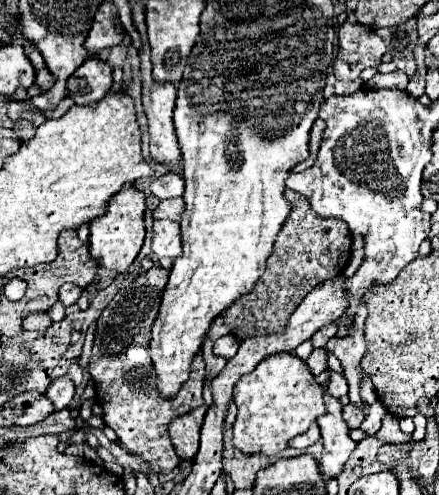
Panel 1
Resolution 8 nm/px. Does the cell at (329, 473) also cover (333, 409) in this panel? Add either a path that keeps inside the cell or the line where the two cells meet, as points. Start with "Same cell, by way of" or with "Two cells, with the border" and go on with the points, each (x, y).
Same cell, by way of (335, 458), (337, 418)

